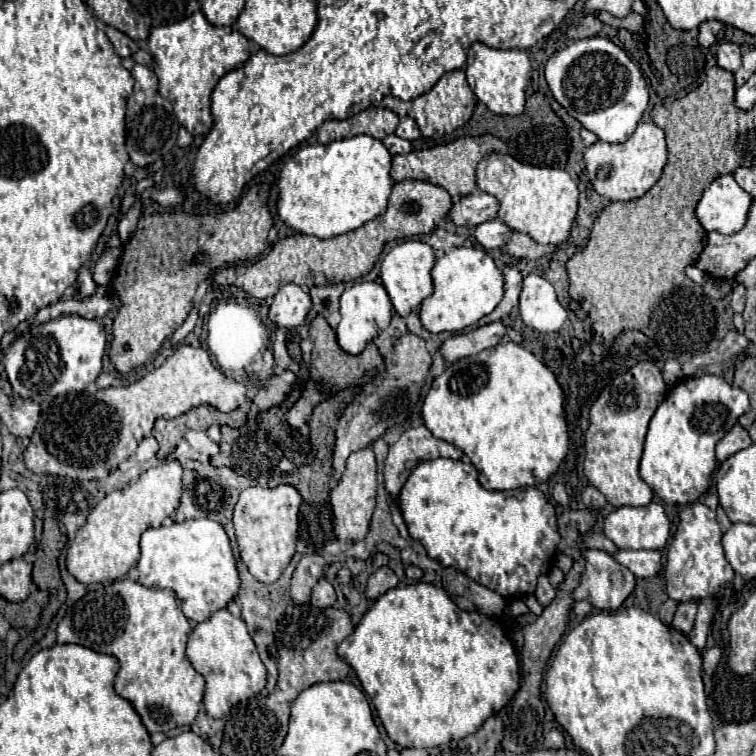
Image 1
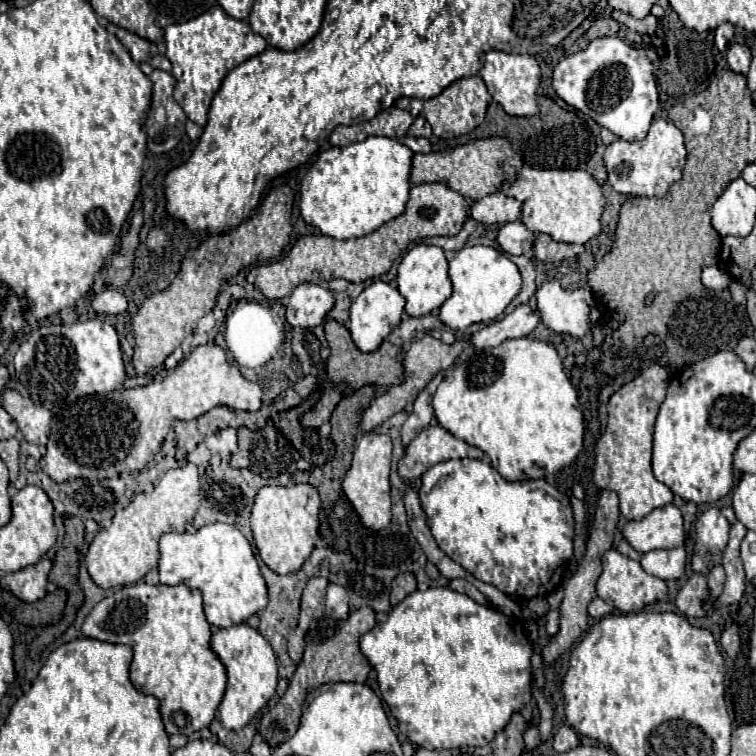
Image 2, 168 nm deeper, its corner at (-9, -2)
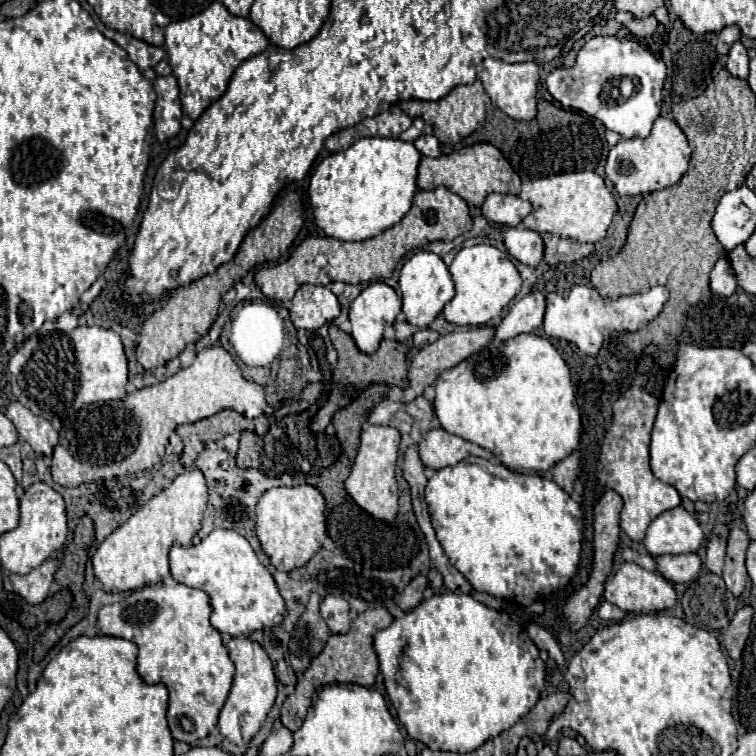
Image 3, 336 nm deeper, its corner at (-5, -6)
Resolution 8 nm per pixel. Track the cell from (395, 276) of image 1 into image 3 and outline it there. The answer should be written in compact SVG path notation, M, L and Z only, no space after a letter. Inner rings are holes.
M425 250L415 252L403 264L401 276L399 276L399 288L403 294L403 314L407 316L407 322L417 328L429 326L435 320L435 316L443 310L443 306L455 296L453 280L445 262L437 254L425 252Z

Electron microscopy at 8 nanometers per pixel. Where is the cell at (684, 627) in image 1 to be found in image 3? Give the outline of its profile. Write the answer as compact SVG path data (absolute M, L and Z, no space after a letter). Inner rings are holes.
M711 536L707 542L707 554L705 554L705 568L717 576L721 576L723 568L723 558L725 558L725 542L721 538Z

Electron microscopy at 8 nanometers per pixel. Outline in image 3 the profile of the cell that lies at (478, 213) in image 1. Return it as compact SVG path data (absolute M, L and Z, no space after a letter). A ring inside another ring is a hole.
M489 194L481 206L483 216L489 222L517 226L521 220L531 212L531 204L523 202L519 196L513 194Z

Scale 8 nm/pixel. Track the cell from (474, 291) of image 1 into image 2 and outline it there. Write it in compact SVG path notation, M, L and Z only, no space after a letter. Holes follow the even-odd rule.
M465 246L449 262L449 278L453 282L453 294L441 306L439 318L451 330L465 330L475 322L495 320L521 290L519 268L491 246Z

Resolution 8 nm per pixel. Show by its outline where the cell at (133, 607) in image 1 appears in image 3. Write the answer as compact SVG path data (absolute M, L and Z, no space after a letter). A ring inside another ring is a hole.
M153 584L127 594L123 600L115 604L103 606L97 616L99 636L117 636L137 644L139 648L137 672L147 684L165 684L165 688L169 690L169 708L167 708L169 730L175 740L183 740L187 744L205 738L217 726L217 716L221 706L225 704L235 672L219 632L209 622L209 614L211 614L209 596L203 590L189 588L185 584L175 586Z

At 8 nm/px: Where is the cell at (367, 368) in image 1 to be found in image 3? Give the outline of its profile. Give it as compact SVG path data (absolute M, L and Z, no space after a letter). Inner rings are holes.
M329 324L329 336L331 336L331 342L333 342L333 348L337 350L339 358L337 358L337 372L347 380L351 382L353 386L361 386L361 388L367 388L369 384L389 384L389 386L401 386L401 372L403 372L403 378L407 374L407 352L405 352L405 346L399 344L397 340L383 340L379 350L375 354L363 354L357 350L357 346L353 344L353 338L349 334L345 334L343 330L339 330L337 326Z

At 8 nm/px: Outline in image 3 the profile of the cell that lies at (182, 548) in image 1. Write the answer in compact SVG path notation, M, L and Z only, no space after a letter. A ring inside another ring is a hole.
M215 528L199 544L191 544L187 548L177 546L177 544L171 546L169 566L171 566L171 576L173 576L175 582L191 586L191 588L199 588L199 590L209 594L209 600L211 600L211 626L219 632L225 632L229 636L249 636L253 630L273 628L273 626L281 624L281 620L285 618L285 602L281 600L281 594L275 586L273 576L259 562L253 548L249 546L249 542L233 530Z

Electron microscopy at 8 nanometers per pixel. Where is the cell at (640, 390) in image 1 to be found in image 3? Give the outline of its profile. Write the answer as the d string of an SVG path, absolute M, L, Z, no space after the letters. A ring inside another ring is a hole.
M639 386L623 392L613 404L613 424L605 432L601 456L597 464L597 480L601 486L615 490L623 498L621 510L621 530L631 538L641 542L645 528L651 520L655 520L661 512L671 510L681 504L677 490L671 484L657 480L649 468L649 438L655 422L659 400L645 392Z

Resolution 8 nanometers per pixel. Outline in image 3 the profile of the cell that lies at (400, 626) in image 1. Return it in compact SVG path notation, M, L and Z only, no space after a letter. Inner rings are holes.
M441 592L435 594L427 600L423 600L417 608L405 612L403 618L393 620L391 626L387 626L385 630L379 630L373 636L373 648L375 654L379 658L379 670L383 674L383 684L387 690L387 696L391 700L391 704L397 710L397 718L403 724L403 728L407 730L411 740L419 740L423 742L427 748L431 750L443 750L443 752L473 752L479 746L483 746L487 740L495 738L497 734L501 734L503 730L509 730L517 720L521 720L539 700L541 690L545 688L545 678L547 678L547 668L545 662L539 658L539 650L533 644L533 640L527 636L525 628L519 626L515 620L511 620L505 612L497 612L493 608L487 608L485 604L477 602L473 596L467 594L453 594L453 592Z

